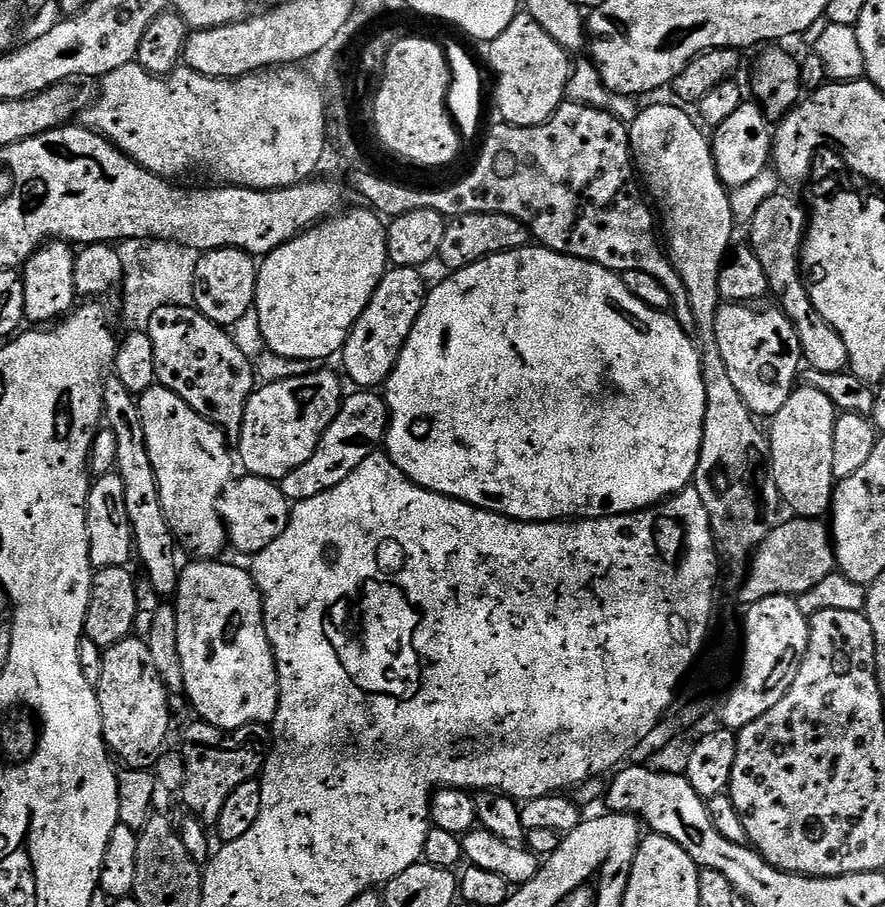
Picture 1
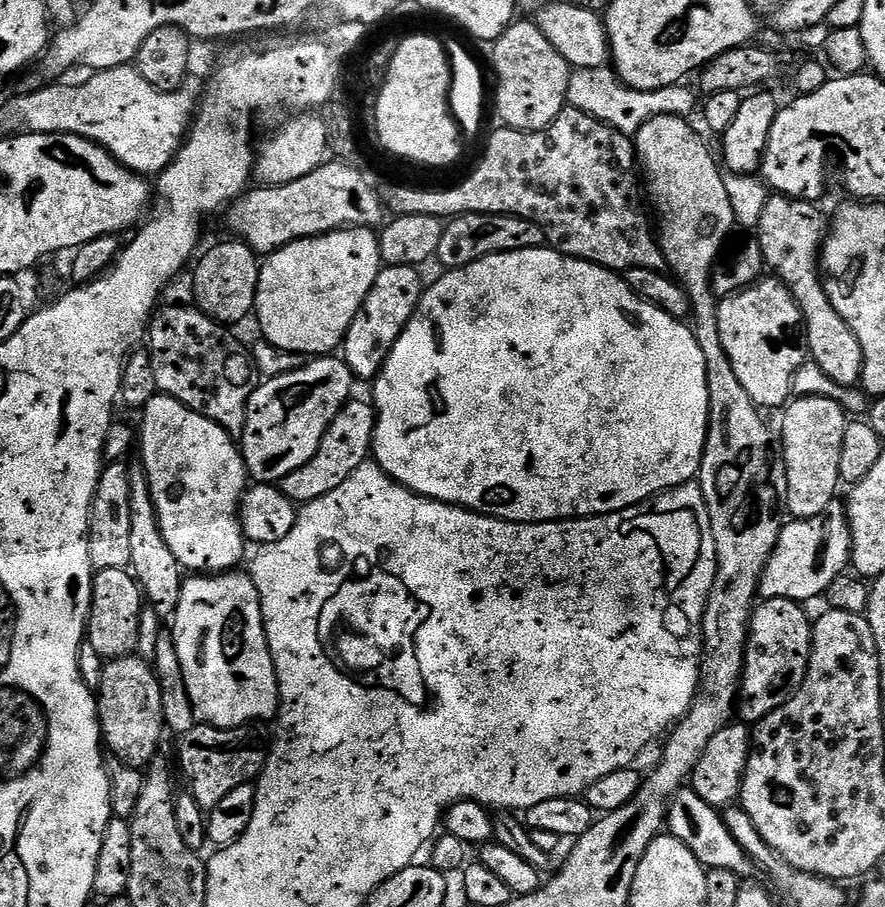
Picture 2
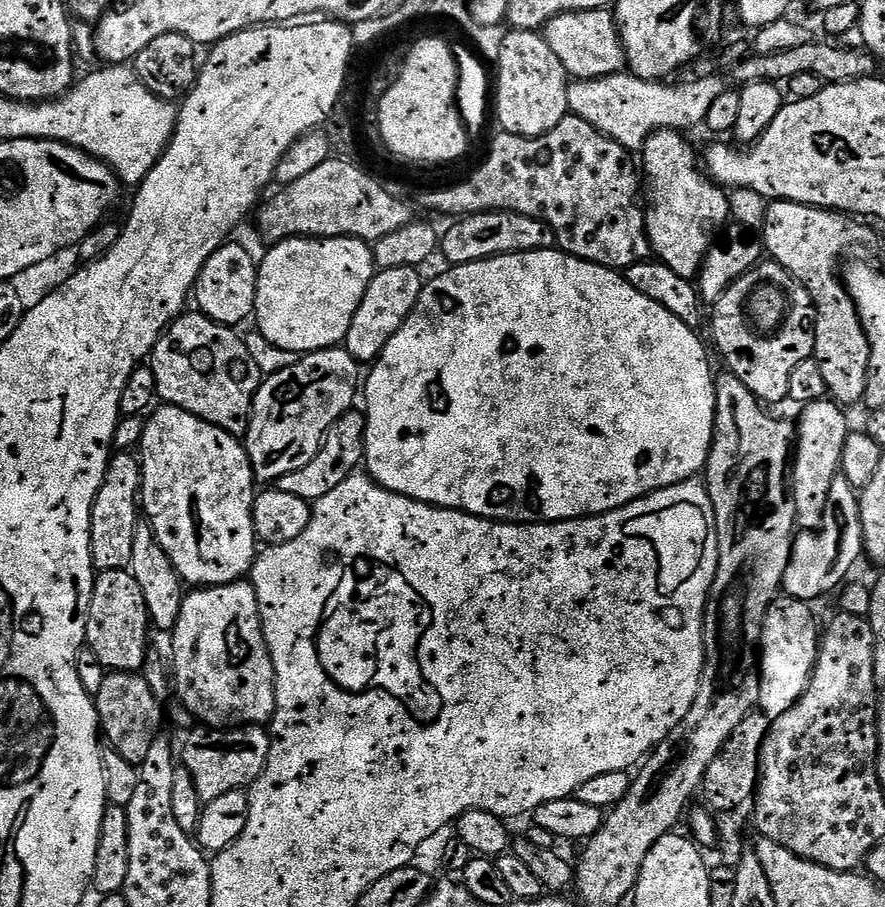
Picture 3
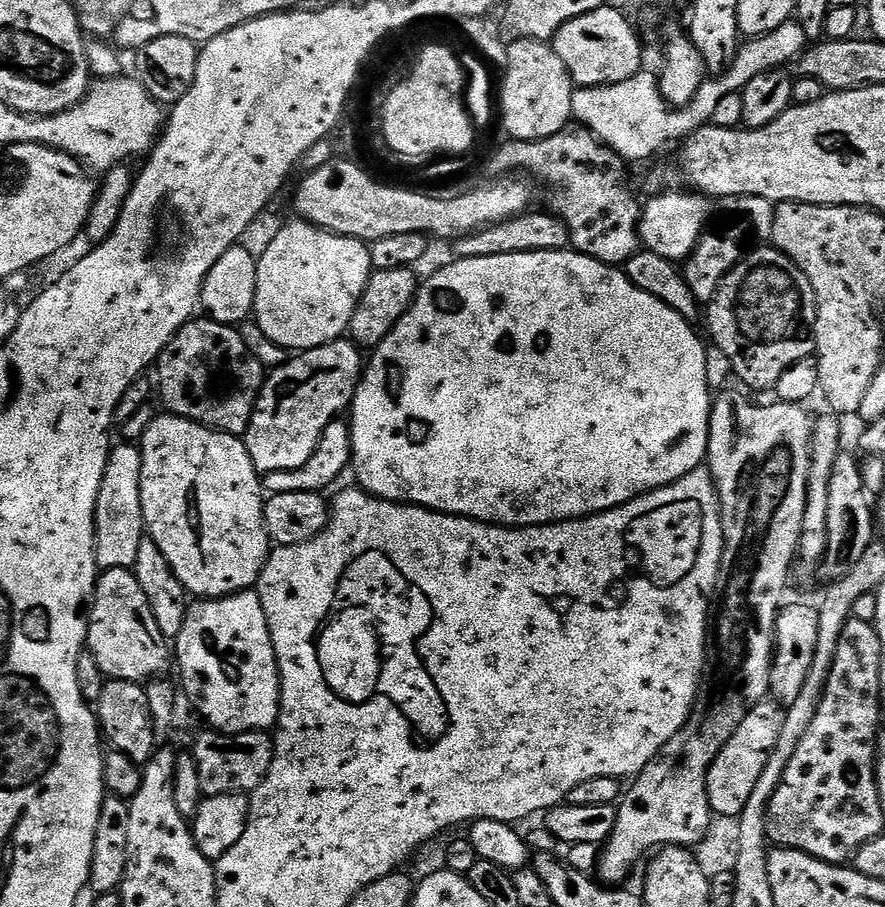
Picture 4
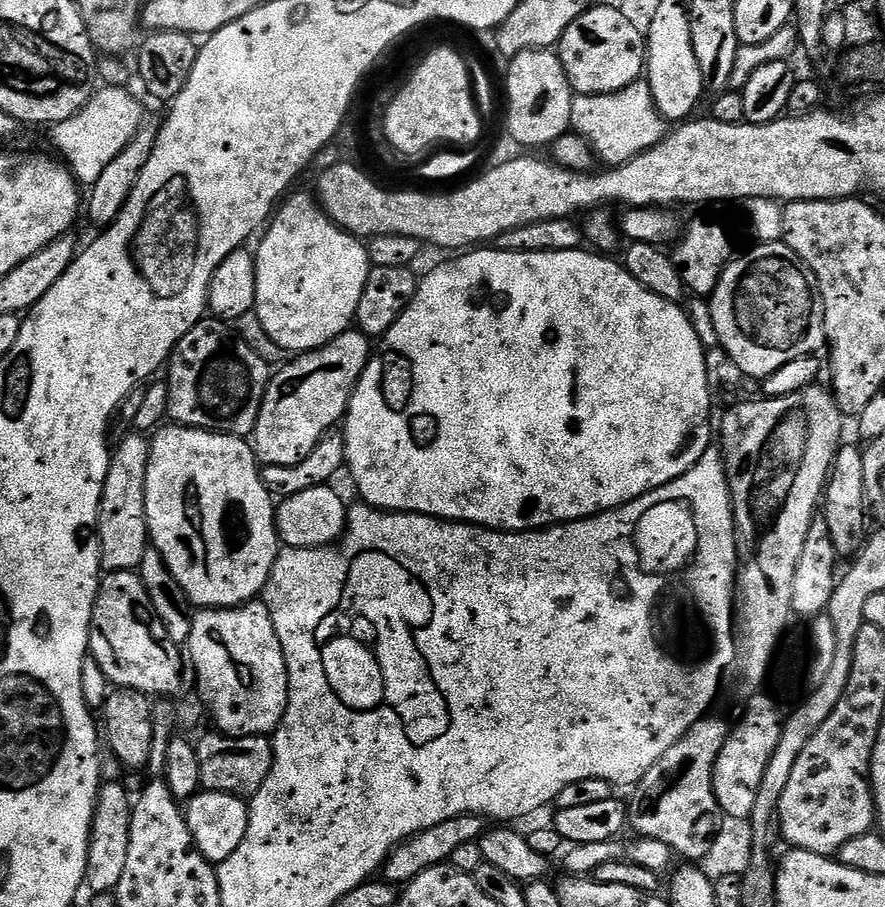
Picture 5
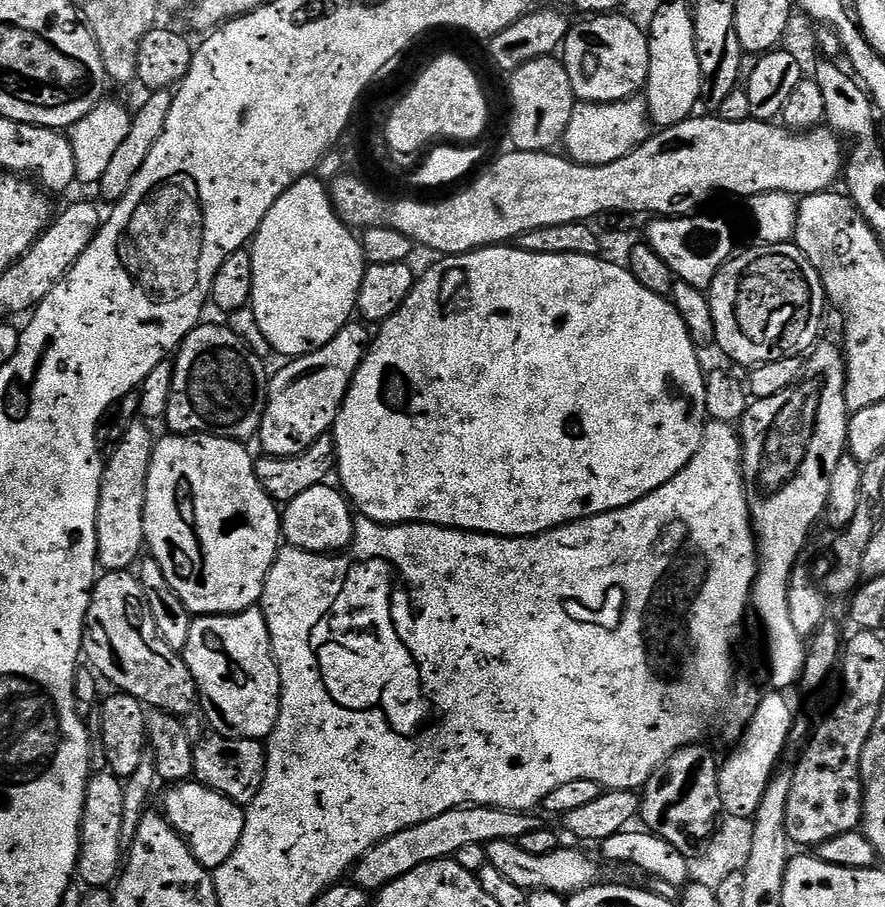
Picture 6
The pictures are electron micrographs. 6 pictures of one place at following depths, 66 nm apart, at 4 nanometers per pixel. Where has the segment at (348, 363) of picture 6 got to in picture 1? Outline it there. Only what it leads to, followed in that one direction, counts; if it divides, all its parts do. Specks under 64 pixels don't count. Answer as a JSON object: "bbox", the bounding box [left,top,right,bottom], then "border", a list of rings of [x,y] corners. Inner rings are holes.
{"bbox":[238,370,346,482],"border":[[[314,370],[302,378],[286,378],[253,391],[246,402],[238,441],[238,460],[244,463],[243,471],[247,475],[279,482],[290,474],[290,470],[298,470],[298,466],[314,454],[322,434],[330,422],[334,422],[340,402],[346,395],[345,389],[340,389],[341,377],[337,376],[332,372]]]}

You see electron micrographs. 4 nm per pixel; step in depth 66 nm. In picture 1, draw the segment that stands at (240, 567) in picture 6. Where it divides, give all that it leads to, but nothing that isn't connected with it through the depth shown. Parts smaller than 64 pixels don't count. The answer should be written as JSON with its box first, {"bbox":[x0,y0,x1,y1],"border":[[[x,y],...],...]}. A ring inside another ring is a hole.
{"bbox":[138,386,234,558],"border":[[[155,386],[146,389],[144,393],[138,396],[140,405],[140,413],[142,414],[142,426],[146,434],[146,450],[150,454],[150,466],[154,466],[154,478],[158,482],[158,494],[162,498],[162,510],[166,514],[166,522],[170,527],[179,543],[184,544],[193,552],[193,557],[196,558],[216,558],[223,548],[226,548],[226,533],[224,531],[224,520],[220,516],[220,497],[224,495],[226,489],[233,483],[234,475],[232,476],[232,460],[234,464],[234,452],[230,449],[230,442],[224,436],[224,431],[221,428],[216,428],[206,418],[202,418],[198,413],[190,407],[186,402],[182,402],[182,398],[178,398],[178,394],[174,394],[169,388]]]}

